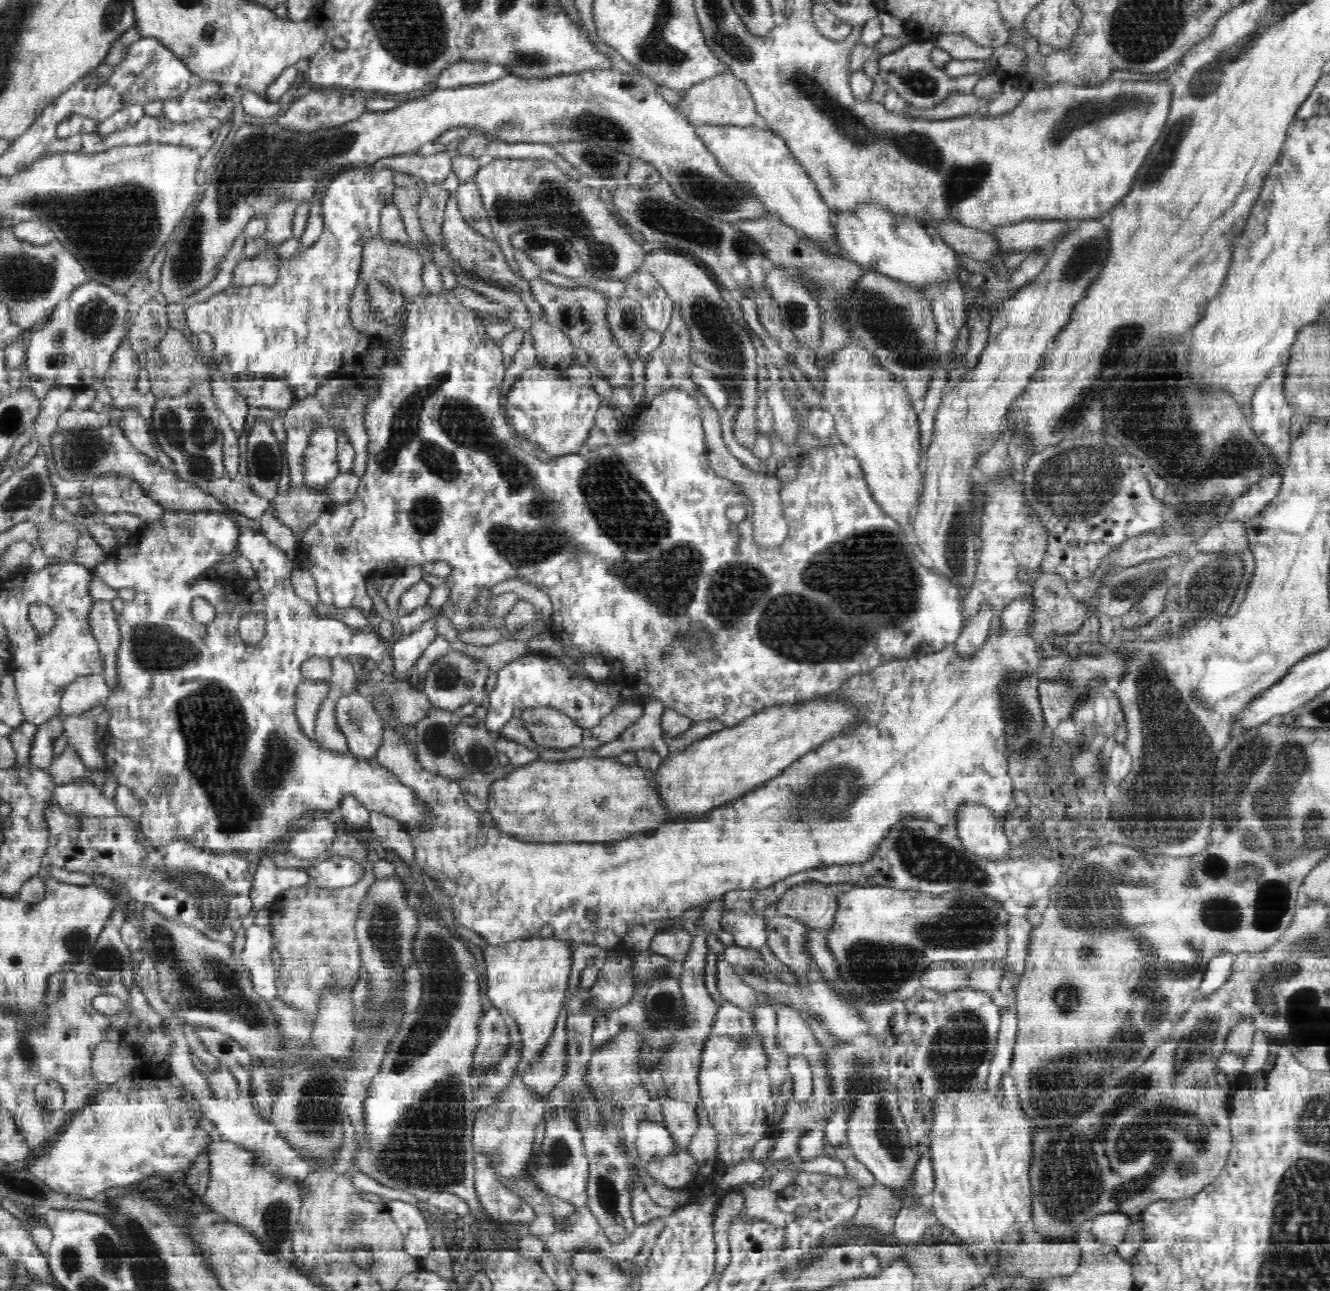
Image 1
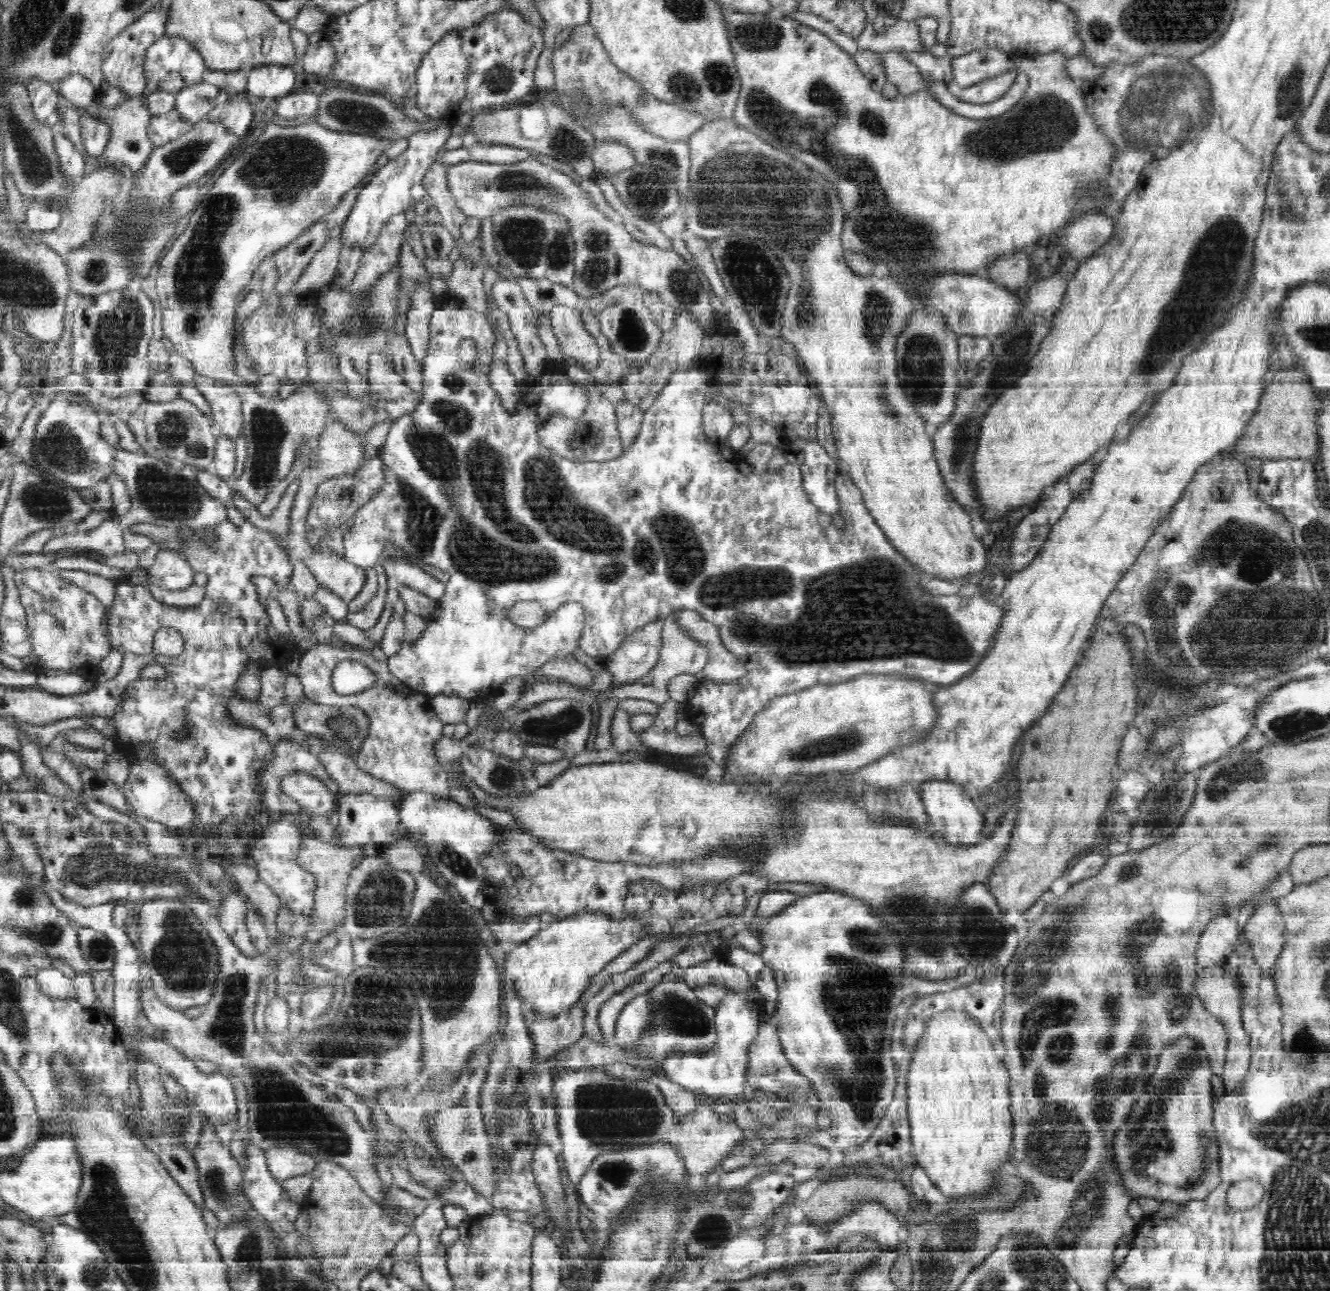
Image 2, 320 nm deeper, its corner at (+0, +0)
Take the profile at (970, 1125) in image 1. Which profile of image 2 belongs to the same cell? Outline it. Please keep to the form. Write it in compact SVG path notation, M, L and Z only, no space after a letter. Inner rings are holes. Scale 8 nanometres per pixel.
M944 1011L932 1018L924 1032L920 1036L920 1042L911 1058L910 1071L907 1074L907 1111L911 1130L911 1141L913 1144L912 1153L916 1157L916 1164L924 1168L932 1182L942 1190L945 1197L963 1197L990 1192L996 1188L995 1174L999 1171L1000 1160L1010 1156L1010 1144L1014 1140L1014 1128L1012 1116L1010 1116L1010 1075L1003 1065L1003 1061L994 1053L993 1042L989 1040L986 1030L980 1030L976 1022L969 1018L964 1011Z

